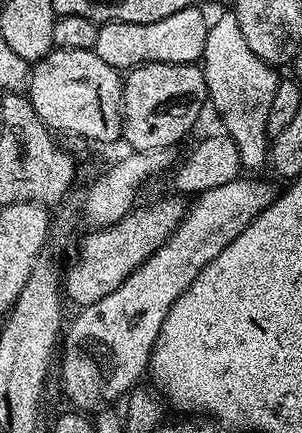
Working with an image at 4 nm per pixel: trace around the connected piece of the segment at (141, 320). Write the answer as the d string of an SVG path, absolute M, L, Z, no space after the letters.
M240 178L233 182L225 182L225 186L216 186L213 190L205 190L199 196L194 197L190 201L189 207L184 211L183 221L179 223L173 230L173 234L163 243L157 251L152 254L137 270L133 270L133 274L129 274L129 278L125 278L125 282L121 282L121 286L117 286L117 290L113 290L113 294L105 294L105 298L101 298L101 302L90 304L87 308L79 308L76 311L75 321L71 325L66 325L65 331L61 336L61 355L57 360L57 372L59 368L59 376L63 379L63 392L72 400L74 407L79 410L87 410L83 408L95 408L94 410L102 409L107 406L110 400L115 400L126 397L131 389L140 383L139 380L144 379L145 369L148 367L151 351L155 348L155 339L159 336L159 330L165 320L165 314L169 312L173 306L173 302L177 302L177 298L188 288L197 278L197 274L202 268L207 266L209 262L221 254L221 250L225 250L225 246L229 246L229 242L233 242L233 238L237 238L237 234L241 234L241 230L245 230L245 226L249 226L249 222L253 222L253 218L257 218L257 214L261 214L272 204L277 195L277 188L274 188L267 180L246 180Z

